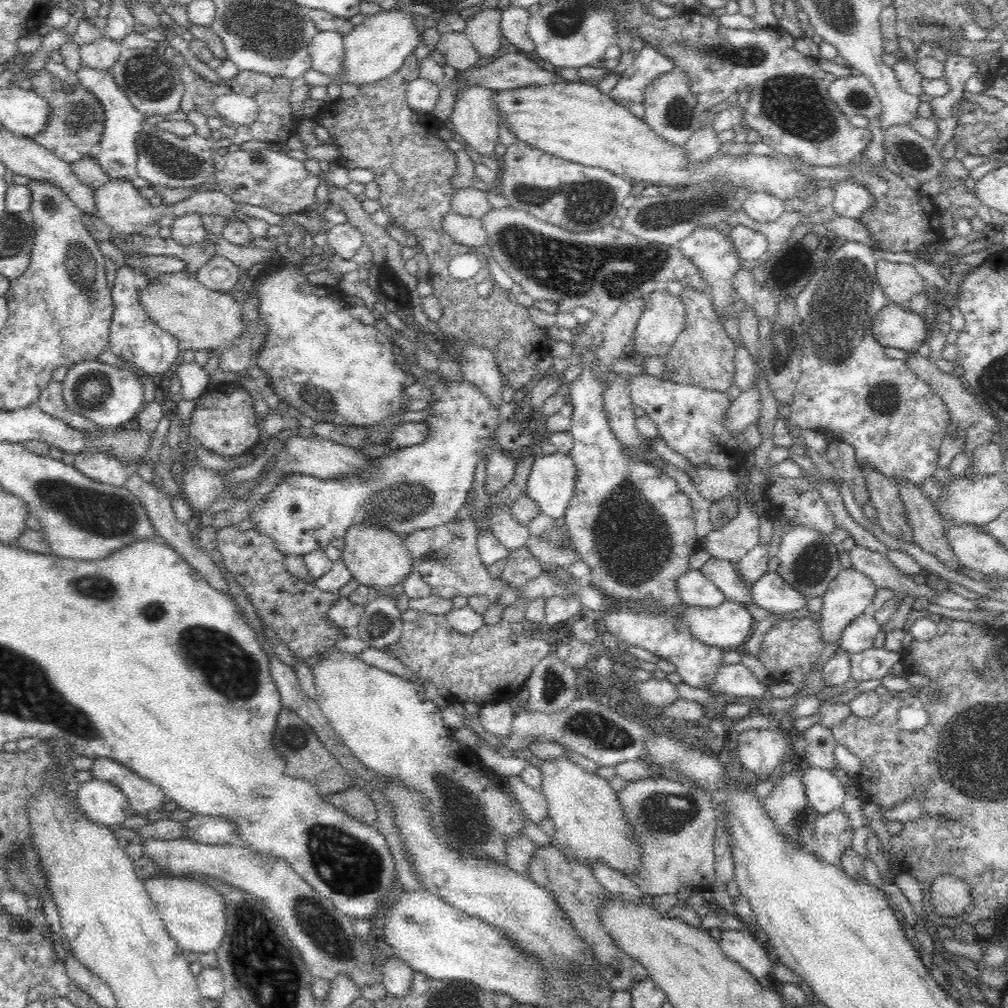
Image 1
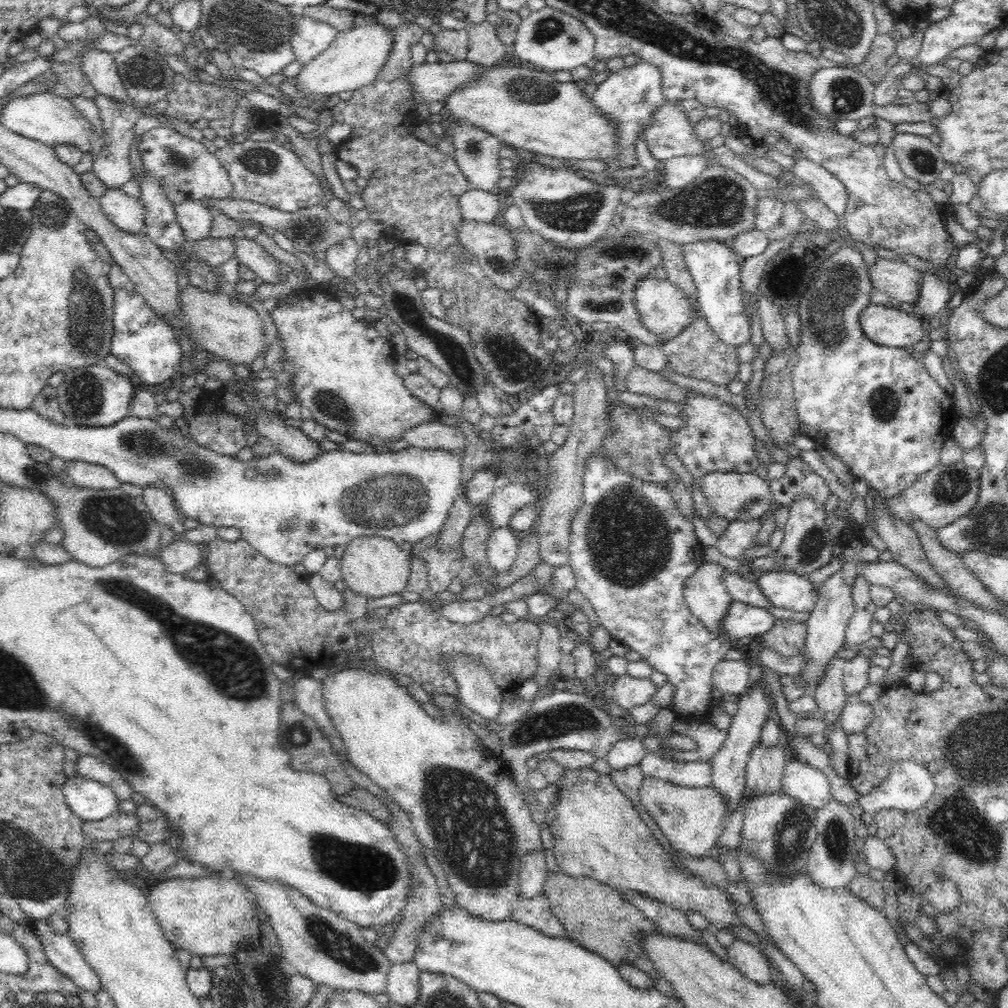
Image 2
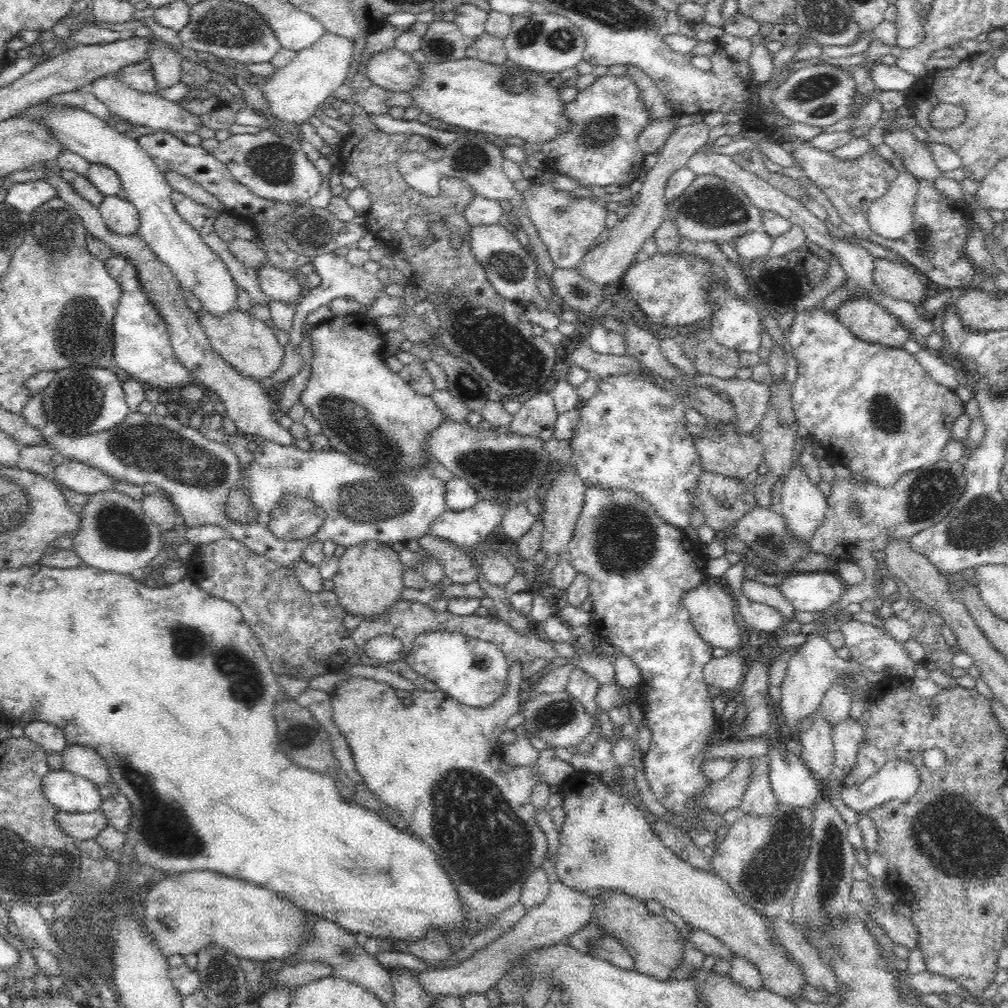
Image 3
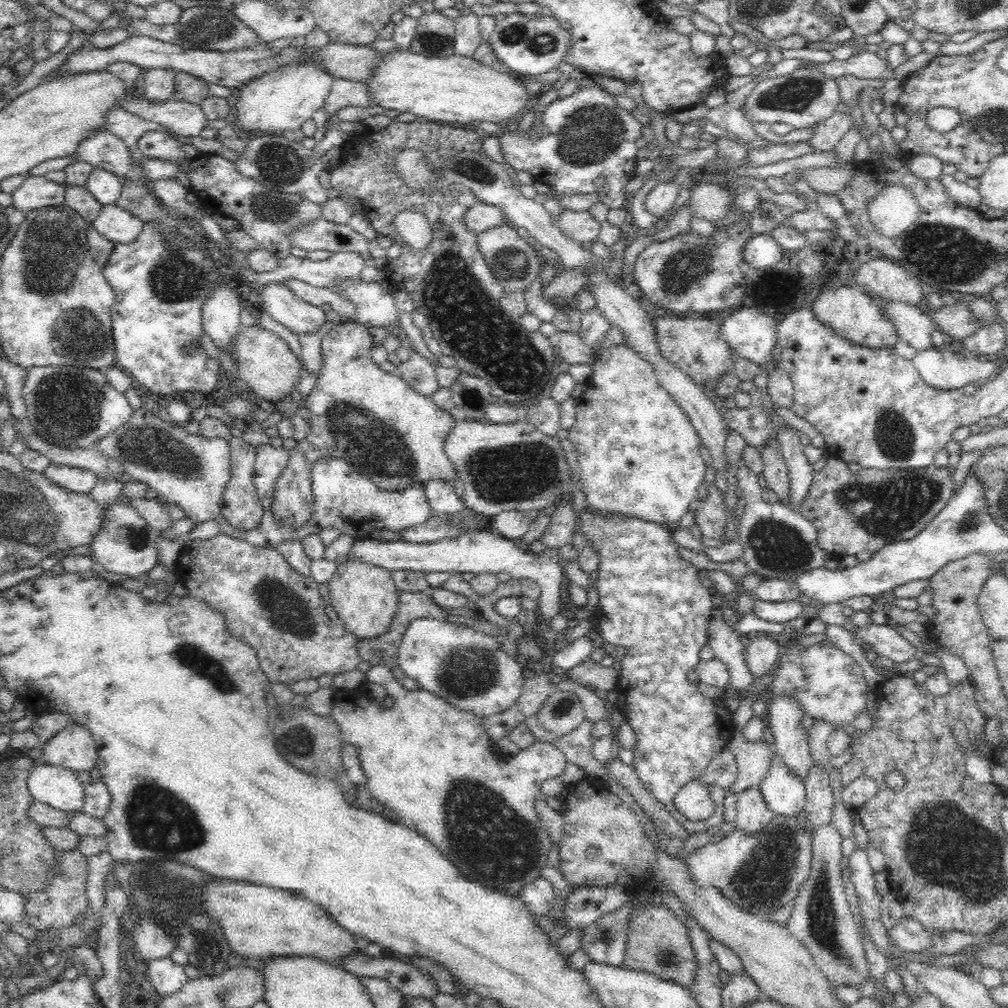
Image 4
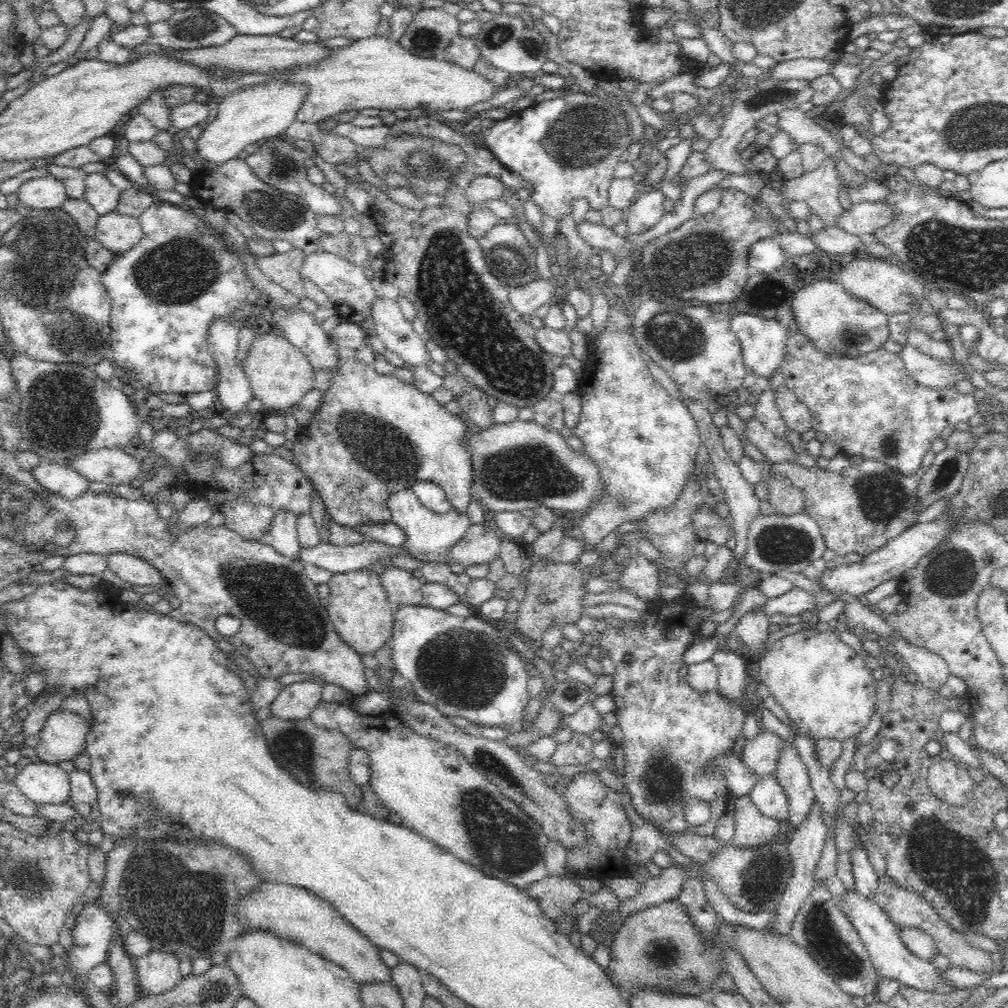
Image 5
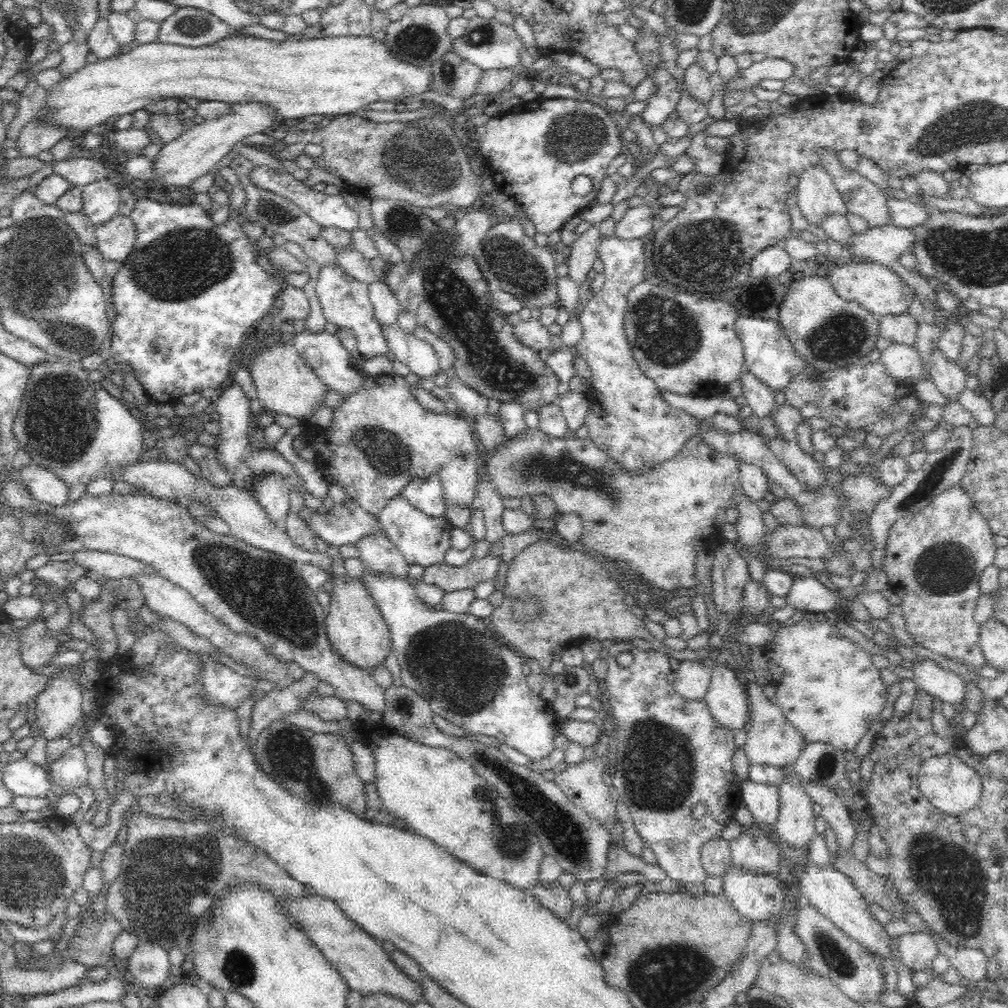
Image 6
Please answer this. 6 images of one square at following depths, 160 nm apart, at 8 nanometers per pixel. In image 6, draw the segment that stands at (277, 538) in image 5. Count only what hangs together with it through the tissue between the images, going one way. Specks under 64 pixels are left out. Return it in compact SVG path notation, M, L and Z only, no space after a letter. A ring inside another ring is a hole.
M265 472L254 475L250 490L266 511L270 521L276 525L278 530L285 531L291 502L288 489L282 485L280 475Z

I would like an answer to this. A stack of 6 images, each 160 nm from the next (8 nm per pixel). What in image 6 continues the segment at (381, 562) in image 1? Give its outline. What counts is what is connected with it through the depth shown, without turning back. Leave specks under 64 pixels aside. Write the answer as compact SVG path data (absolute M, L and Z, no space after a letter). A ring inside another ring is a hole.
M346 574L332 577L330 582L333 588L326 618L328 641L344 660L369 671L382 664L386 655L391 652L389 627L362 576L352 578Z

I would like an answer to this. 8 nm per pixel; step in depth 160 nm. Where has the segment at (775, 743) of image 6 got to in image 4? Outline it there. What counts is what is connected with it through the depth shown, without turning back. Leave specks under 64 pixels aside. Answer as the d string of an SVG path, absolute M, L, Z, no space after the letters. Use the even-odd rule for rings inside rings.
M740 731L733 734L727 748L734 755L738 774L734 783L725 790L736 796L762 782L770 766L770 744L765 738L764 741L748 740Z

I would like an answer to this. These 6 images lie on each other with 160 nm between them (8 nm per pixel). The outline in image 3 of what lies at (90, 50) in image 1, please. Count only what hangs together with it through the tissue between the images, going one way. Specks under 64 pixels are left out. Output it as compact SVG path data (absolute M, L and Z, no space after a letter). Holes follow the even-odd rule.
M116 74L96 78L96 81L93 81L90 86L91 92L110 110L112 115L125 119L130 124L148 126L155 132L158 130L169 131L179 136L197 133L201 128L200 118L183 110L180 104L165 100L157 93L141 94L136 92L118 79Z

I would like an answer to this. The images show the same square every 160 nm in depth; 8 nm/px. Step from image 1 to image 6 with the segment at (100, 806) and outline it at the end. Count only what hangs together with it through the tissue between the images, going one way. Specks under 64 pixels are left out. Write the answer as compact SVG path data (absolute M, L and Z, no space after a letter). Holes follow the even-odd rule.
M25 758L3 761L3 781L16 797L47 798L48 792L58 791L44 766Z

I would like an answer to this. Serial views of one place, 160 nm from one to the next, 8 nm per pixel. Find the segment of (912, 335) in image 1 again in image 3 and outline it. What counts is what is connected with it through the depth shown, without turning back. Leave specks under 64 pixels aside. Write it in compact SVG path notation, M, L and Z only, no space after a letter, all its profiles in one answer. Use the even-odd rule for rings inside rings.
M870 298L847 301L838 308L837 315L840 322L864 342L904 347L904 343L912 338L902 322Z

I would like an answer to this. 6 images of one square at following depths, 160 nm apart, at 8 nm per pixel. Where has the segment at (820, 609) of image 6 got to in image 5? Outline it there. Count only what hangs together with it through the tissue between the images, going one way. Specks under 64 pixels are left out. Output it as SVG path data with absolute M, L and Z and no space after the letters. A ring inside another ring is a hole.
M794 587L784 596L767 600L762 610L767 618L772 619L777 615L801 616L804 612L810 611L813 605L814 598L806 590Z

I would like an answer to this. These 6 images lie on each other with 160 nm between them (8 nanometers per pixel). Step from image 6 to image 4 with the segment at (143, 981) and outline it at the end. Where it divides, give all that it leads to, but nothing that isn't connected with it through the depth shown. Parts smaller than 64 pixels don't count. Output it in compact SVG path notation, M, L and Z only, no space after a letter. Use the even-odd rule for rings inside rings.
M170 957L149 962L147 972L156 992L165 997L176 994L190 980L184 965L174 963Z

